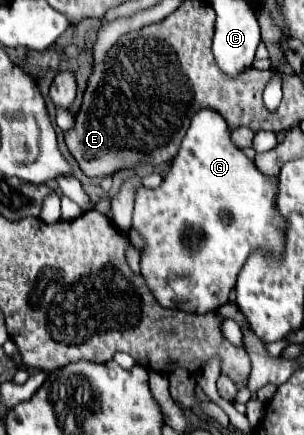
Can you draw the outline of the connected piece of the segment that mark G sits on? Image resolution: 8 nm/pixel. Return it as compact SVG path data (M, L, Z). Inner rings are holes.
M199 110L183 138L183 144L159 188L139 188L135 194L133 228L145 236L141 254L141 276L163 308L205 314L227 304L235 286L237 274L251 256L259 250L267 256L281 258L287 240L287 218L277 210L279 178L263 174L231 140L227 120L215 110Z

